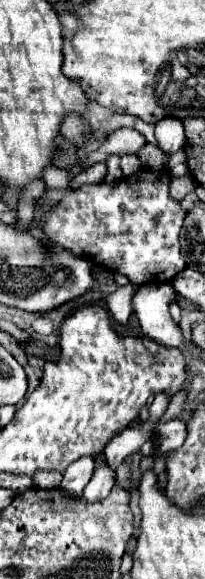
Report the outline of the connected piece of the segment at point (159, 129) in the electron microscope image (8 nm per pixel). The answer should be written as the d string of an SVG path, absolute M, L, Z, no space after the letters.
M162 118L156 122L156 142L166 154L174 154L184 148L184 124L176 118Z

